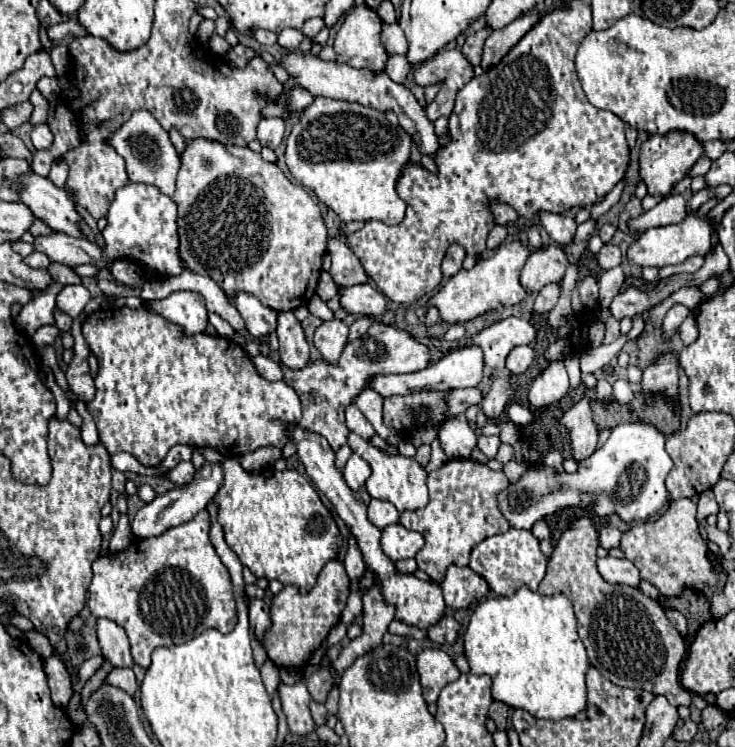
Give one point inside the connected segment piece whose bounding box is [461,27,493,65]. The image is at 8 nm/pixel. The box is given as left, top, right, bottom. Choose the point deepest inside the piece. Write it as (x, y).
(473, 47)

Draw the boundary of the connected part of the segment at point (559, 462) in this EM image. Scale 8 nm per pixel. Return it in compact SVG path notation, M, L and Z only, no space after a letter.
M549 451L545 457L543 457L543 463L553 467L557 473L563 473L563 455L559 451Z

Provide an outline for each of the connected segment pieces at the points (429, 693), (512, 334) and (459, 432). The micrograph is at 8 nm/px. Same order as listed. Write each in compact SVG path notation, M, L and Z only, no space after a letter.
M423 649L417 655L417 673L427 703L435 703L441 689L461 675L453 659L441 649Z
M507 317L471 337L471 343L483 349L485 363L489 367L503 369L511 349L519 345L533 345L535 337L537 329L529 321L521 317Z
M455 417L451 421L445 421L439 431L441 447L447 453L449 459L467 459L477 445L477 437L471 431L465 417Z

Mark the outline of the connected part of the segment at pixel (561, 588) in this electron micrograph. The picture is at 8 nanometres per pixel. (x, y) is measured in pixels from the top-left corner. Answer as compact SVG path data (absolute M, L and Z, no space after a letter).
M575 517L571 519L569 529L563 531L559 543L553 547L553 553L549 557L547 565L547 575L539 585L541 595L557 595L563 593L573 601L575 607L575 617L577 617L577 633L587 649L589 663L601 671L603 677L607 677L611 683L619 687L633 687L633 689L645 689L653 695L663 695L667 701L675 707L679 705L691 705L691 693L683 689L679 683L679 667L685 657L685 643L679 631L667 621L665 609L661 607L659 601L643 595L637 587L627 587L627 585L613 585L607 583L599 571L597 571L597 545L599 545L599 535L597 527L591 521L591 517Z

